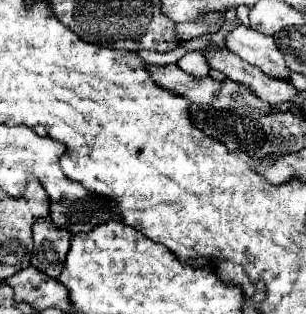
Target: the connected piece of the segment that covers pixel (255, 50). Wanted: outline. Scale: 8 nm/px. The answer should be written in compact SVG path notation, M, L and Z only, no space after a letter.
M237 25L227 33L225 47L245 63L259 67L263 73L275 75L275 79L289 79L289 67L285 65L281 51L275 47L273 37Z

